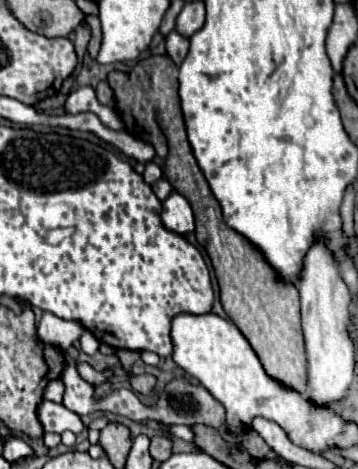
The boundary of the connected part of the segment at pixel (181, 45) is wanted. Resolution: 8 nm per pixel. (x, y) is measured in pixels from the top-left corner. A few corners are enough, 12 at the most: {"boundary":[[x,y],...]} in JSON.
{"boundary":[[177,31],[165,37],[167,53],[181,65],[189,51],[189,39]]}

